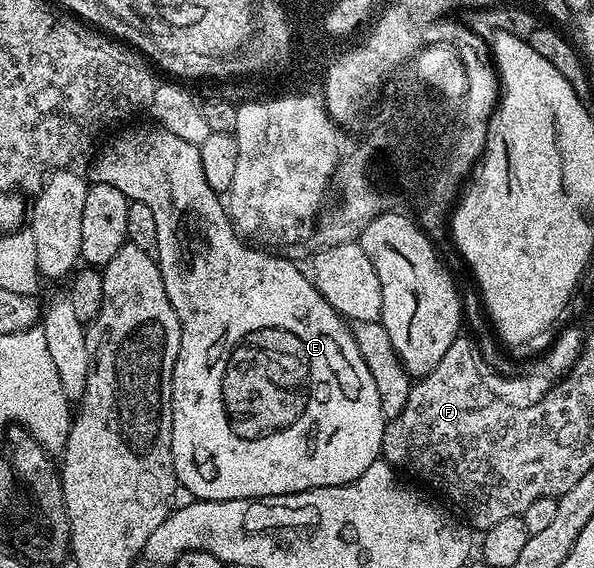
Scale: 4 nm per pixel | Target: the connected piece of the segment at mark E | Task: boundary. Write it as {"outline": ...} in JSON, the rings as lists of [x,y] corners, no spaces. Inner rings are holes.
{"outline":[[[152,127],[129,128],[119,133],[114,140],[107,141],[97,161],[87,171],[87,176],[90,181],[98,184],[115,186],[115,190],[123,193],[129,201],[147,202],[147,206],[151,206],[151,214],[155,214],[155,226],[159,226],[155,259],[161,268],[167,298],[171,298],[171,306],[175,306],[175,314],[181,323],[179,354],[171,378],[171,454],[178,485],[187,487],[198,500],[257,500],[260,496],[286,496],[296,492],[310,492],[313,488],[352,485],[353,480],[359,478],[359,474],[363,474],[363,470],[367,470],[367,466],[374,464],[381,456],[387,419],[380,409],[375,379],[371,378],[367,364],[360,357],[350,325],[327,303],[312,279],[296,268],[297,264],[292,259],[289,261],[281,256],[268,256],[257,248],[248,248],[240,240],[242,237],[230,220],[222,197],[211,190],[211,186],[207,186],[207,178],[203,178],[200,147],[191,142],[183,142],[183,138],[178,138],[163,127]]]}

